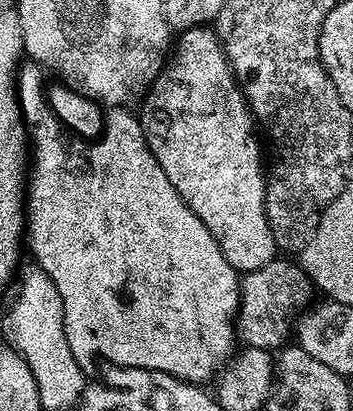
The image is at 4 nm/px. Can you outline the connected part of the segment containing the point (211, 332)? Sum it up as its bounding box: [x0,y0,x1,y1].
[16,63,240,386]

